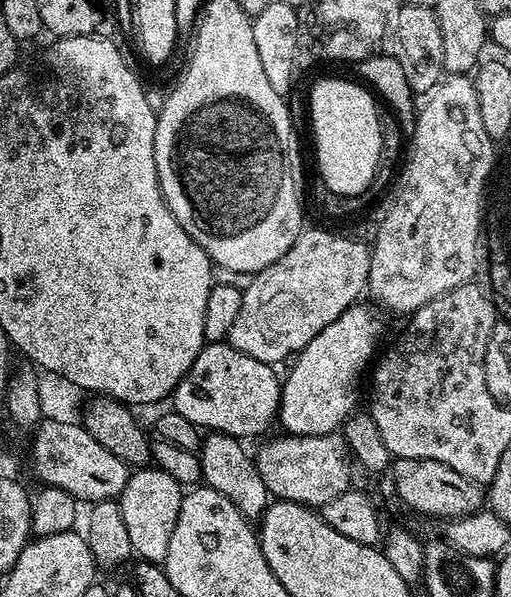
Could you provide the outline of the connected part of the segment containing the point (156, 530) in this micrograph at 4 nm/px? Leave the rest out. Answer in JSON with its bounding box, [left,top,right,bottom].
[117,466,185,565]

